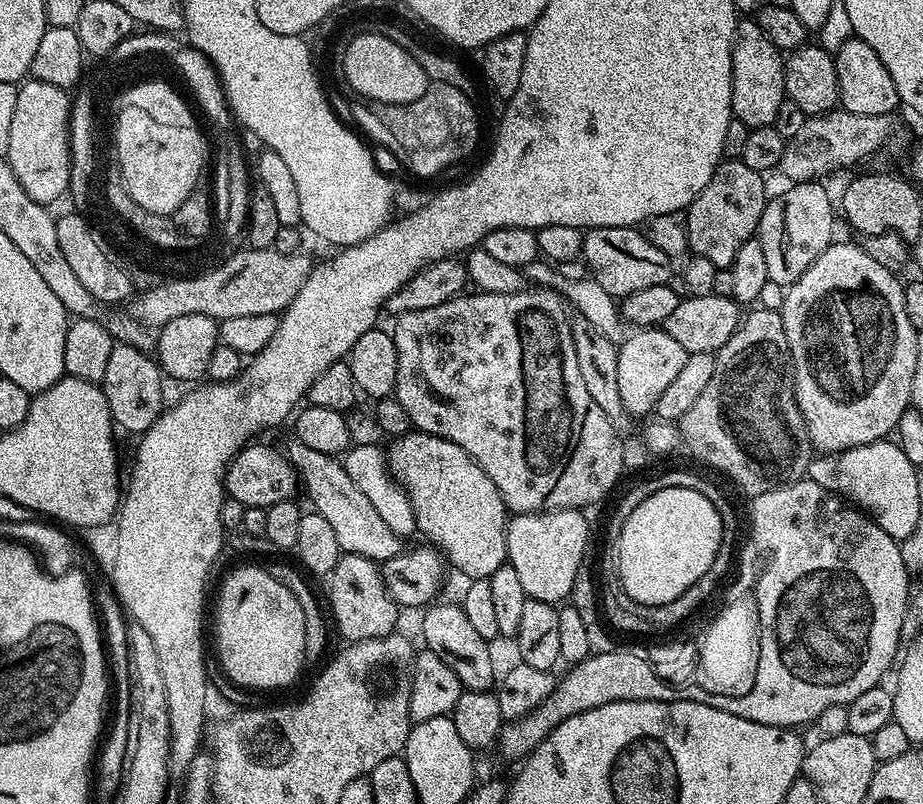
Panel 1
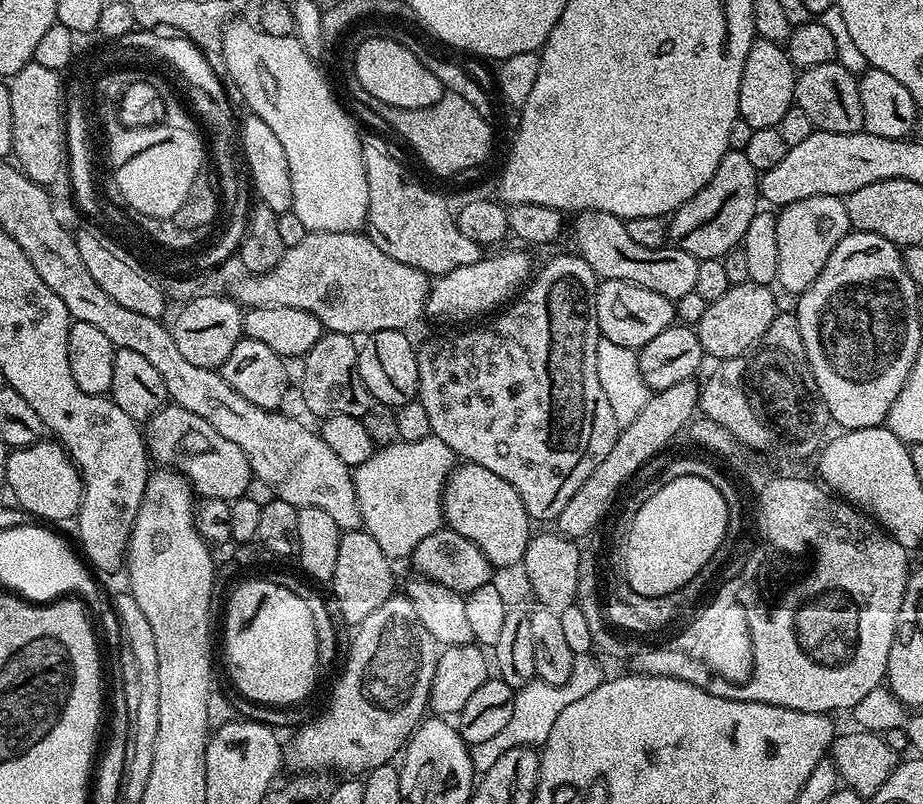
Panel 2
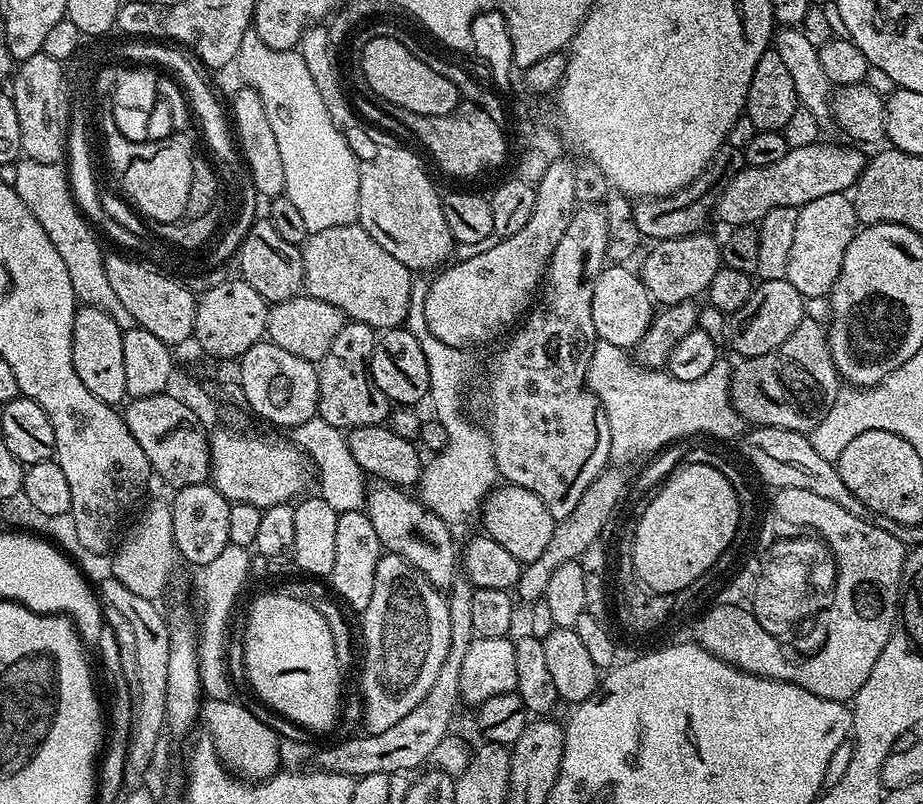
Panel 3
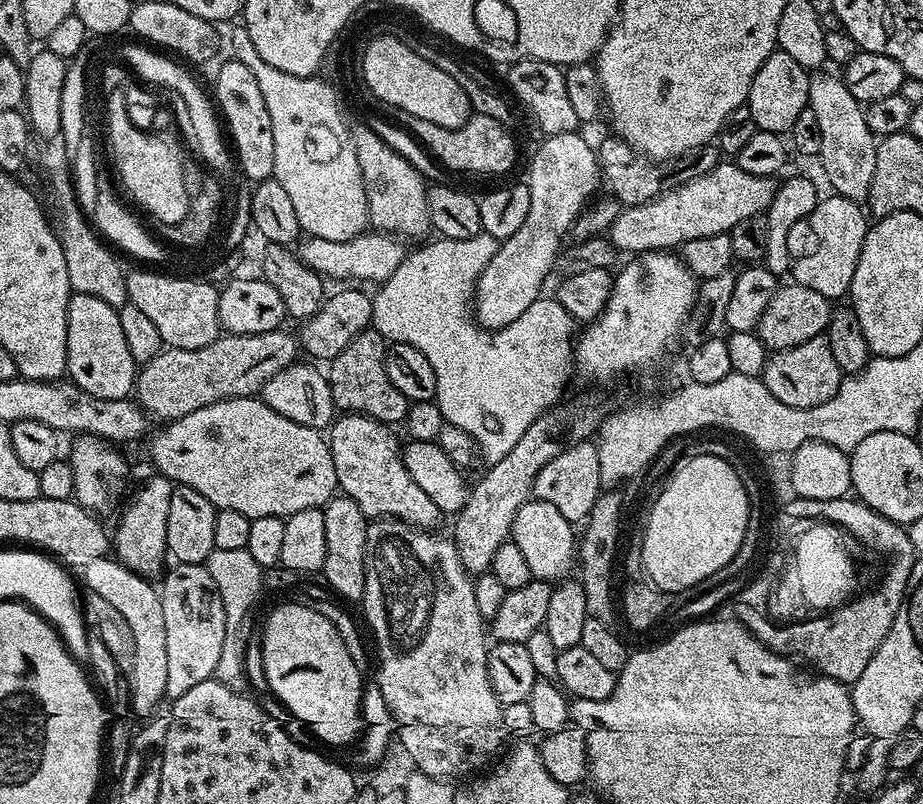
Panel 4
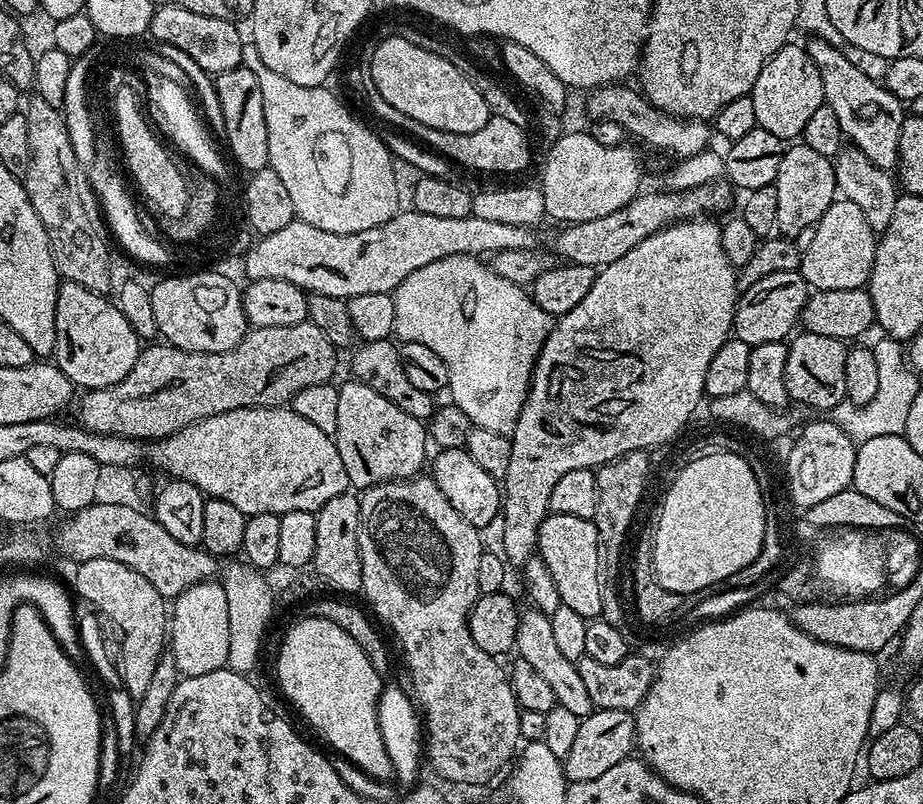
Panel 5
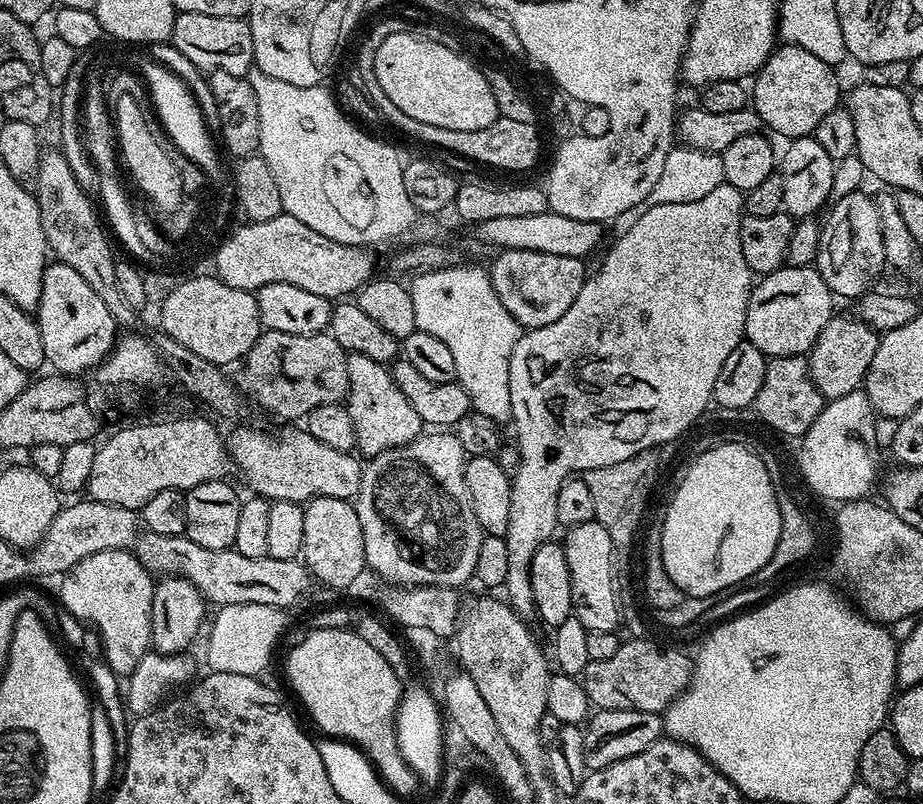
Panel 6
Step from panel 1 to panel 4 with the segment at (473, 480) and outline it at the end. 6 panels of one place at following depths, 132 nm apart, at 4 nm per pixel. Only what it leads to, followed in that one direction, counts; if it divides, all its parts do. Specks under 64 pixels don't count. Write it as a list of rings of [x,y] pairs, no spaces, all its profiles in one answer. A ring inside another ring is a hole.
[[[529,498],[513,520],[510,540],[522,550],[535,579],[559,582],[573,575],[578,560],[578,536],[572,533],[572,528],[573,521],[562,518],[562,513],[550,502]]]

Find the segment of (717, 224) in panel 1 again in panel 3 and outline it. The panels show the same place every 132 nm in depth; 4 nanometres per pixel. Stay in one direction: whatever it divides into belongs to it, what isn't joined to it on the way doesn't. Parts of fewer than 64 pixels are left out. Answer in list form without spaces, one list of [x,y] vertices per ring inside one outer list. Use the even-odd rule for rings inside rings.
[[[728,143],[723,144],[714,154],[714,158],[709,162],[704,173],[697,176],[692,183],[681,188],[672,196],[650,196],[640,198],[635,201],[632,209],[634,226],[638,226],[641,237],[649,241],[669,240],[679,236],[689,236],[695,232],[705,231],[704,223],[714,212],[714,198],[719,197],[724,191],[724,187],[733,180],[737,174],[745,167],[744,150],[735,148]]]

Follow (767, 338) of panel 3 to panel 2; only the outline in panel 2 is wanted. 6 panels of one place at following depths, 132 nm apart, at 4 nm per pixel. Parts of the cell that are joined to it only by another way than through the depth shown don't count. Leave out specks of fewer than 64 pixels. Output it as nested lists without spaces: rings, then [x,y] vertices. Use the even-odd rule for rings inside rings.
[[[734,284],[718,298],[718,302],[706,304],[701,320],[694,325],[698,342],[705,357],[713,361],[729,360],[754,346],[762,334],[770,328],[770,322],[778,315],[775,306],[776,292],[767,284]]]

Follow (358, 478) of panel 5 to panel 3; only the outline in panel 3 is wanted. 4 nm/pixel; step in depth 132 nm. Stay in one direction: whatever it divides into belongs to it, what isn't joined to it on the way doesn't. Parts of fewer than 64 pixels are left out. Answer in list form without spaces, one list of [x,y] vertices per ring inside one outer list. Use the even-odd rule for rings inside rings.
[[[376,482],[367,489],[366,511],[370,522],[374,522],[374,534],[378,534],[381,545],[389,552],[397,552],[413,564],[432,585],[448,590],[458,572],[458,544],[452,537],[453,529],[438,514],[434,514],[411,491],[395,484]]]

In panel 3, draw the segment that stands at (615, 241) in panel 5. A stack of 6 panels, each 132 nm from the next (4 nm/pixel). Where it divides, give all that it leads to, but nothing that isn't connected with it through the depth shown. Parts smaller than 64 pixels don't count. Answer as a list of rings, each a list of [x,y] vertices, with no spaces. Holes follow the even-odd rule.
[[[821,142],[810,146],[789,148],[786,158],[774,162],[774,166],[744,167],[720,193],[714,204],[714,212],[728,223],[759,225],[760,219],[775,208],[799,210],[806,202],[822,198],[826,194],[847,193],[862,174],[866,156],[856,146],[843,148],[840,144]]]

